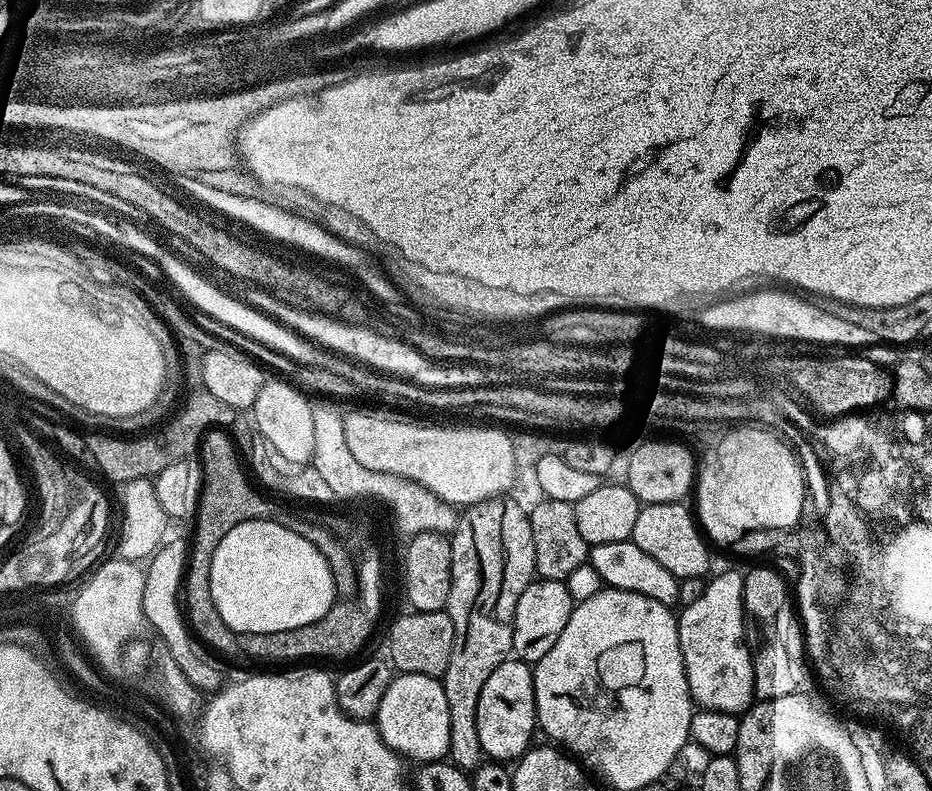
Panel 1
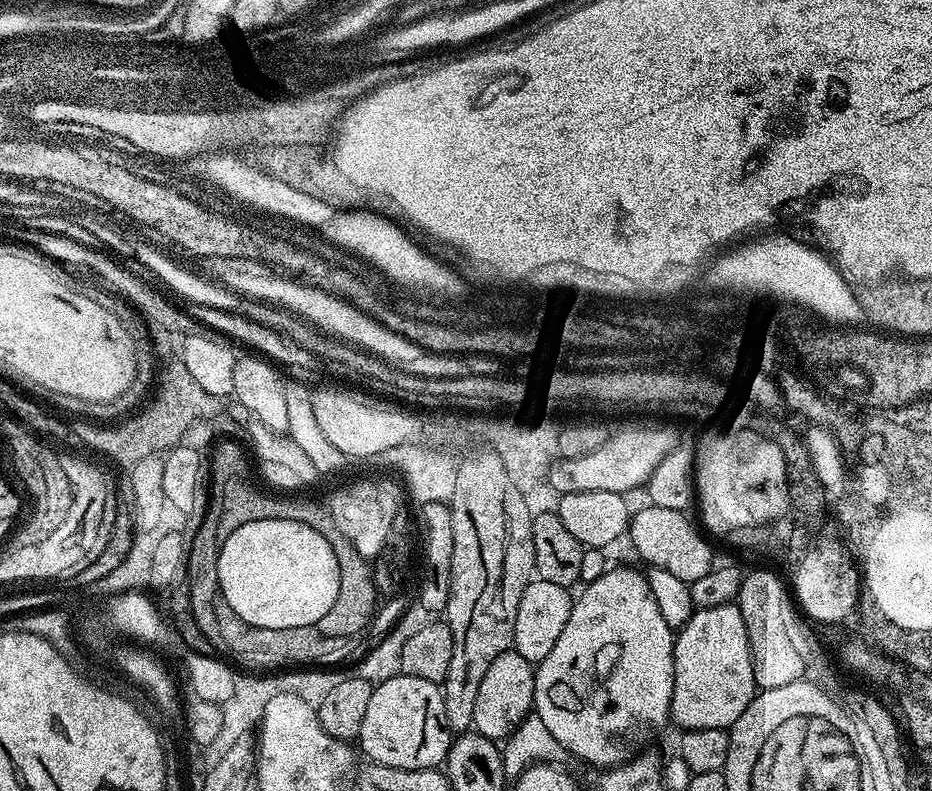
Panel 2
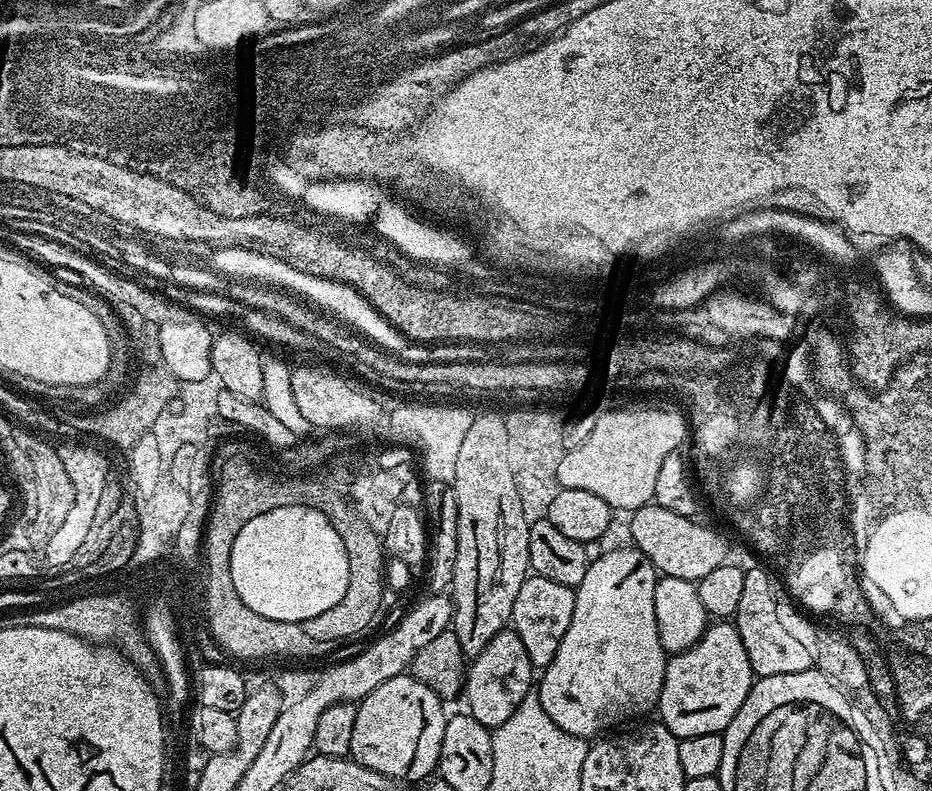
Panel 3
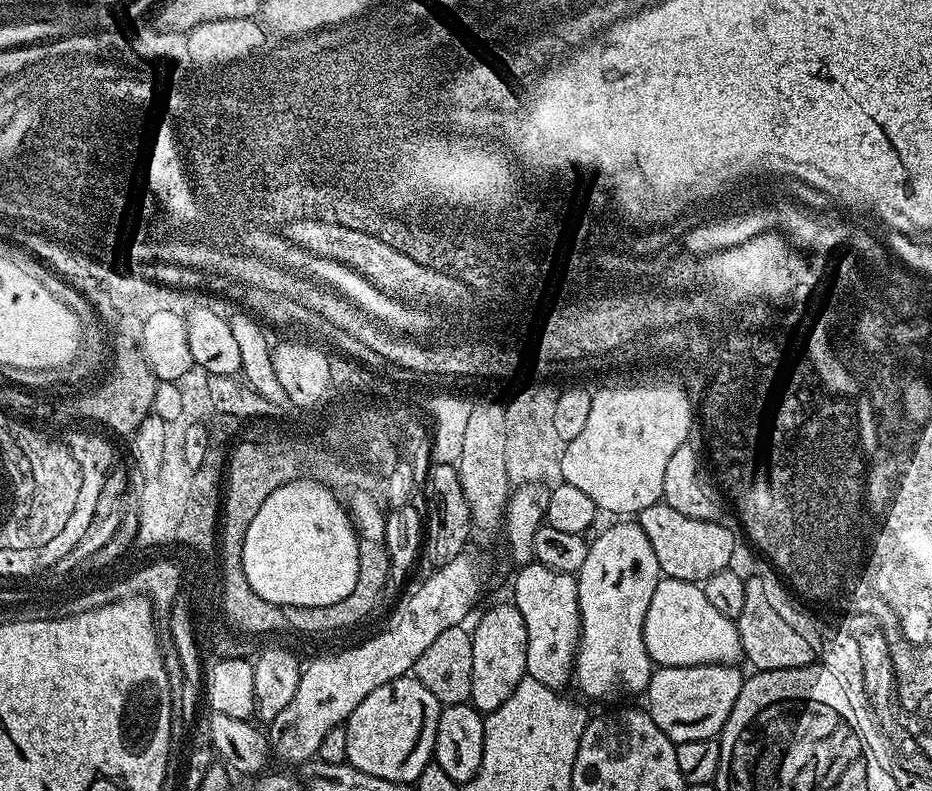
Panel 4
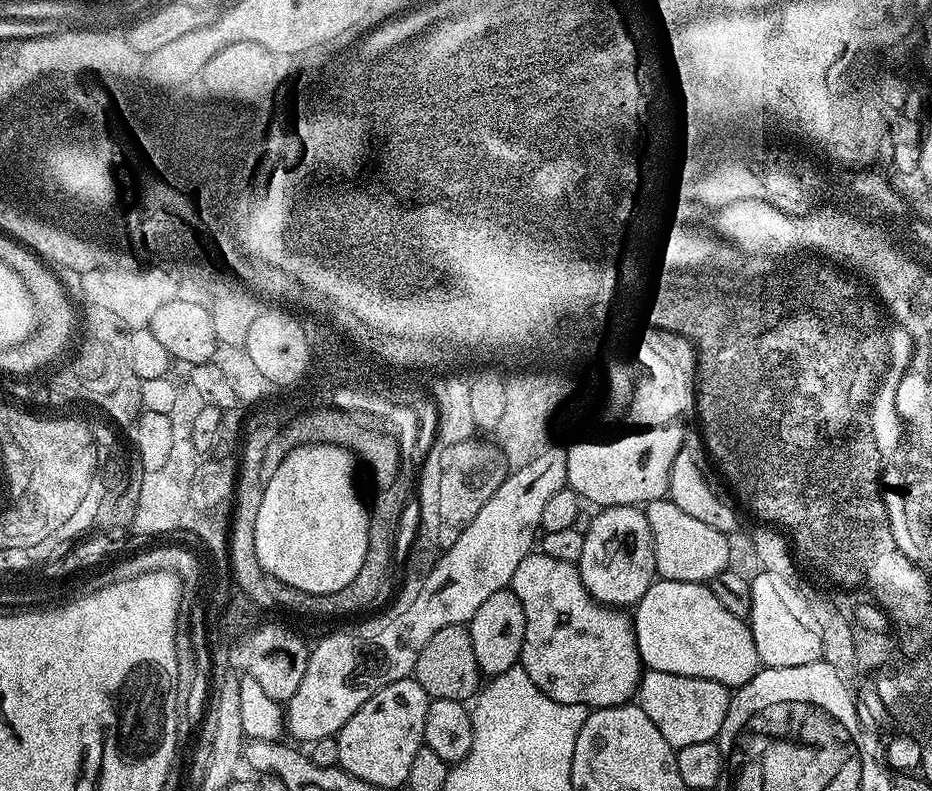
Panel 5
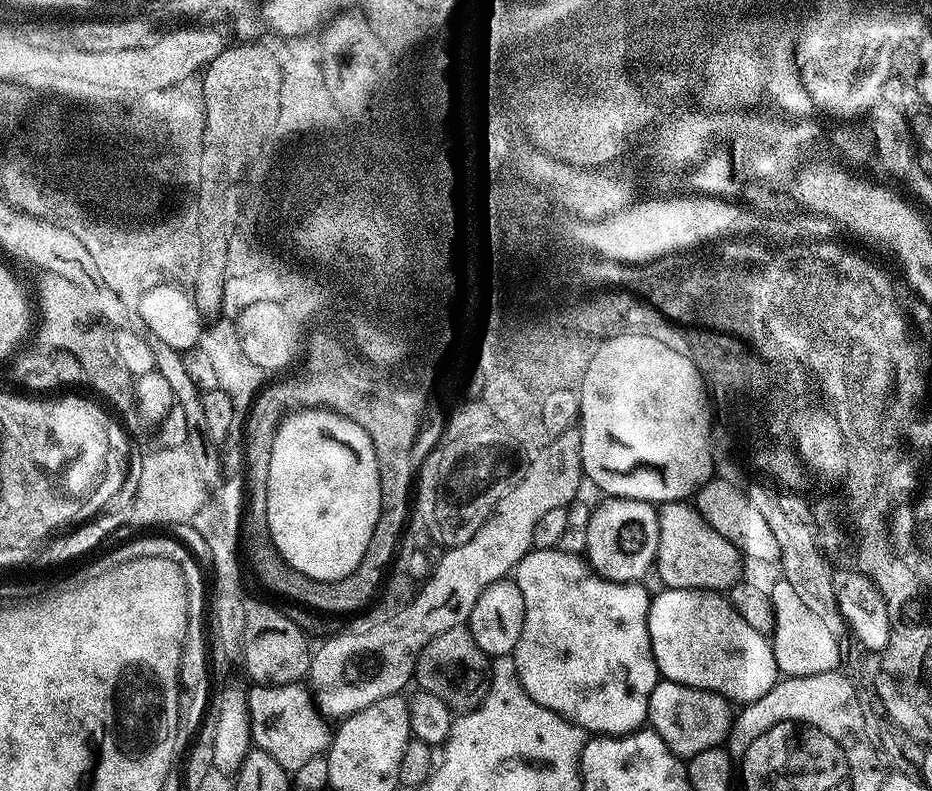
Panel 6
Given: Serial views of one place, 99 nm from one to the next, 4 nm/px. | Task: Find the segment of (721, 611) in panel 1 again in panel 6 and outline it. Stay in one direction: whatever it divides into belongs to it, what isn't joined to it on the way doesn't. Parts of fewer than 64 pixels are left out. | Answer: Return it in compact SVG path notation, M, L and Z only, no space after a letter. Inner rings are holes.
M659 679L648 699L647 723L670 746L675 756L687 758L702 750L721 747L728 739L734 719L733 705L717 692L682 686L673 680Z

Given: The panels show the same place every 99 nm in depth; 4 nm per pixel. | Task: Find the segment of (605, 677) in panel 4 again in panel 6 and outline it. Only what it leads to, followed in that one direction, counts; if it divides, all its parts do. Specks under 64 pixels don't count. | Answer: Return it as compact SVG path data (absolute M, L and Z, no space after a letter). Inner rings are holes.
M604 498L600 505L593 507L592 517L586 529L586 559L592 571L603 580L612 580L615 584L631 584L643 581L647 572L653 571L658 550L658 508L647 500L627 498Z

